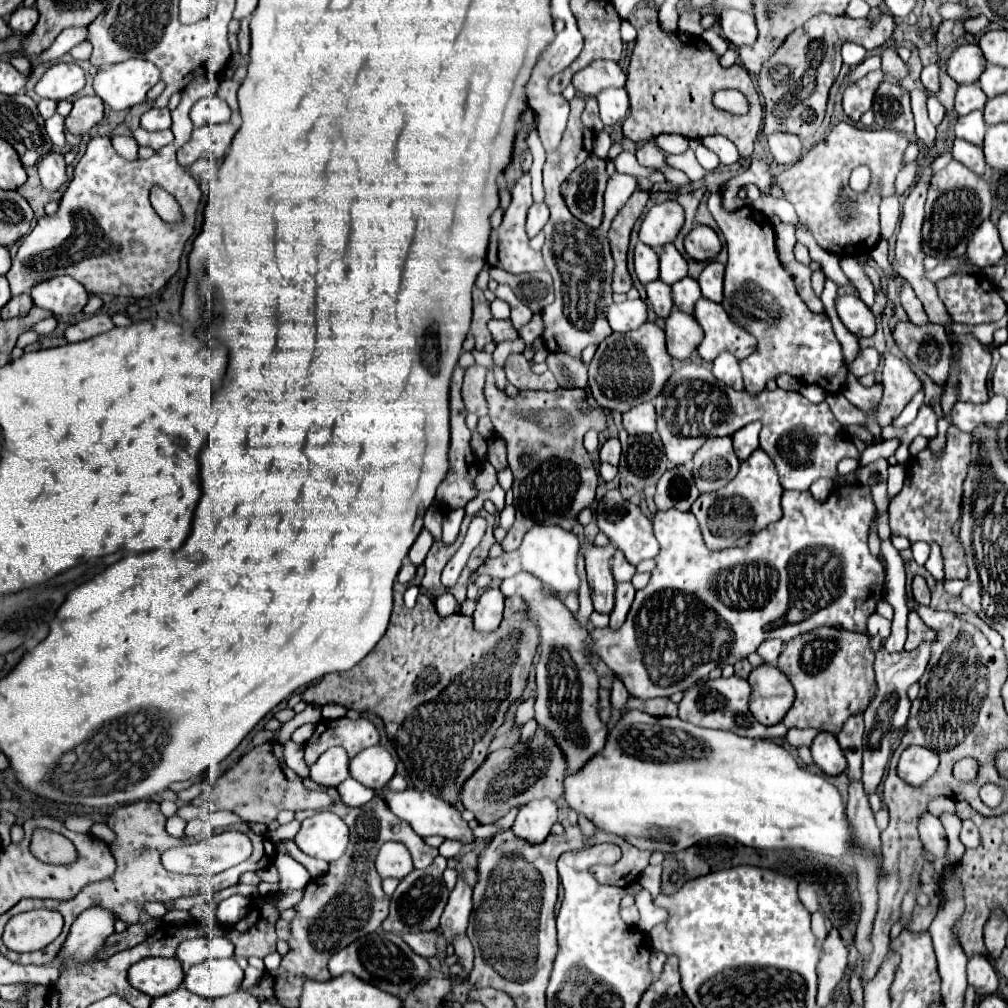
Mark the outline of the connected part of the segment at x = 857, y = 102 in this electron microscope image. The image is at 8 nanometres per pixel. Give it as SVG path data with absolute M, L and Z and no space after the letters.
M875 70L875 72L869 72L867 76L863 76L861 80L857 80L855 84L851 84L845 90L845 94L843 94L843 110L853 122L859 122L861 114L871 108L873 94L875 94L877 86L881 84L881 80L883 80L883 72Z

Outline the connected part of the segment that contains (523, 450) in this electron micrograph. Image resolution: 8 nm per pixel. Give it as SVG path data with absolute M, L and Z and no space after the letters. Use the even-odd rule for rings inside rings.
M489 374L485 382L485 398L489 404L489 418L493 422L493 428L507 444L507 460L515 476L513 494L515 494L517 516L515 516L515 524L511 526L505 540L501 542L501 548L505 552L515 550L521 544L525 532L529 532L537 524L561 526L571 532L573 526L577 524L579 512L583 508L589 508L591 502L595 500L597 478L599 478L589 454L583 448L583 436L589 428L597 432L605 432L601 428L607 428L607 416L599 408L591 408L589 414L581 414L579 402L587 400L583 388L573 388L573 390L559 388L555 392L525 390L519 392L517 396L507 396L499 388L495 388L493 374ZM547 408L561 408L565 412L571 412L577 418L575 420L577 426L573 428L573 432L569 432L563 438L549 436L537 424L515 416L519 412L539 412ZM523 458L527 458L527 462L523 462Z

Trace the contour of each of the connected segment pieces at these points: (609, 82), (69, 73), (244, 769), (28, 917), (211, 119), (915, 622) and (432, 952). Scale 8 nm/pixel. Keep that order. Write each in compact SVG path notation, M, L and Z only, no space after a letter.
M595 60L593 64L589 64L587 68L579 70L573 76L573 86L577 92L581 92L585 96L595 96L609 86L613 86L613 88L625 86L625 80L627 80L627 76L617 62Z
M59 62L51 66L35 86L39 98L51 98L55 102L75 96L85 86L85 72L75 62Z
M267 742L249 750L231 770L227 770L211 788L205 788L191 804L205 810L229 810L247 824L271 824L277 820L281 810L319 810L331 806L333 798L327 792L307 790L301 778L285 766L283 744Z
M29 910L13 916L3 932L3 942L13 952L35 952L51 944L63 930L63 916L53 910Z
M207 96L193 104L191 108L191 120L193 126L205 126L205 124L221 124L229 122L231 110L227 102L223 102L219 96Z
M915 610L909 612L909 636L905 642L905 650L915 650L923 640L935 640L935 634L925 626L925 622L917 616Z
M439 930L421 932L421 934L401 934L401 936L403 936L405 944L409 944L409 948L413 948L413 952L423 956L425 960L435 958L439 954L439 946L437 946Z

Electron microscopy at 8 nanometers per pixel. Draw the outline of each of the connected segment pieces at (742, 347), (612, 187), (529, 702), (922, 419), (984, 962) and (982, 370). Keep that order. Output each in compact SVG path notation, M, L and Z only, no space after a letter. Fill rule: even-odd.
M699 298L693 312L695 320L701 324L705 336L697 348L703 360L713 362L717 354L729 350L735 358L743 360L757 348L757 338L735 324L721 304L707 298Z
M613 174L607 182L607 190L605 190L605 212L601 222L601 230L607 232L611 226L613 216L617 214L617 210L621 208L621 204L625 204L625 200L631 196L631 192L637 188L637 178L633 176L625 176L625 174Z
M533 696L527 698L527 700L523 700L523 704L519 704L519 708L515 712L515 728L525 726L525 722L533 718L533 704L535 704Z
M927 404L921 406L917 418L915 418L909 426L905 426L905 428L895 428L889 425L882 428L881 432L882 440L893 437L901 440L901 446L899 446L899 450L895 452L895 456L897 456L897 460L899 460L901 464L907 462L907 448L909 448L909 444L913 442L913 438L917 438L917 436L925 436L925 438L935 438L935 436L937 436L937 416L935 416L935 412L933 412Z
M975 954L969 958L967 980L969 980L969 986L977 990L977 994L993 994L999 986L999 974L991 966L991 962L981 954Z
M953 334L952 345L959 348L956 355L958 364L961 364L959 376L959 396L961 400L983 404L989 400L987 396L987 374L992 366L992 355L985 345L979 344L971 334ZM973 340L973 342L971 342Z

